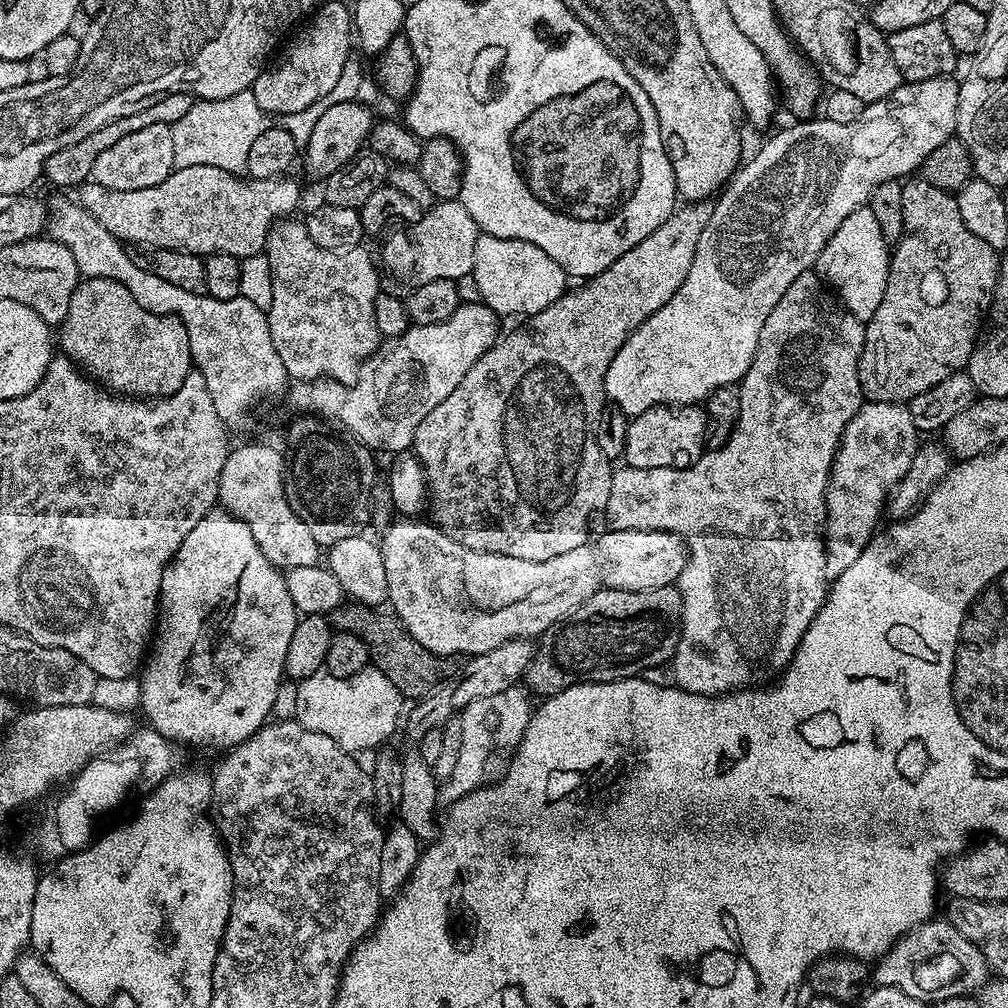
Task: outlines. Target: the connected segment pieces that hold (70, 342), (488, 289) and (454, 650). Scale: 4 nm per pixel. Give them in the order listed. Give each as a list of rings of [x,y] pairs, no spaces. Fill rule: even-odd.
[[[89,276],[81,279],[80,283],[72,289],[72,297],[68,299],[68,307],[62,319],[59,321],[58,327],[60,327],[60,344],[58,340],[59,351],[67,356],[73,364],[83,369],[96,384],[103,386],[112,394],[119,394],[125,398],[159,398],[161,396],[173,396],[182,386],[182,382],[186,382],[186,378],[194,370],[192,355],[190,354],[190,334],[186,334],[186,326],[184,323],[176,316],[154,314],[150,310],[146,310],[146,306],[138,306],[138,298],[134,298],[134,294],[130,294],[130,290],[126,290],[126,286],[122,286],[122,282],[114,282],[110,278]]]
[[[480,234],[474,246],[470,280],[476,283],[477,290],[484,295],[481,296],[483,303],[497,317],[530,318],[555,302],[566,290],[570,277],[562,266],[558,266],[558,262],[554,262],[554,258],[550,258],[550,254],[546,254],[546,250],[540,250],[530,242]]]
[[[418,518],[399,519],[378,540],[382,562],[386,562],[387,603],[392,604],[391,611],[408,627],[409,634],[441,658],[464,655],[473,658],[502,646],[500,640],[504,643],[523,640],[520,632],[528,633],[530,638],[539,638],[555,624],[567,620],[576,607],[586,603],[602,587],[602,576],[598,568],[596,572],[597,561],[591,547],[575,548],[570,554],[534,562],[510,558],[506,554],[470,550],[431,523],[422,524]]]

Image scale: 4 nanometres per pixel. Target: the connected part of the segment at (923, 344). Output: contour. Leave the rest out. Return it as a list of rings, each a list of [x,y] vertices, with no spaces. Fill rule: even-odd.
[[[922,178],[909,179],[902,190],[902,218],[904,219],[904,233],[890,252],[888,281],[886,282],[886,290],[882,294],[882,303],[878,306],[878,310],[874,310],[874,318],[870,318],[864,324],[864,345],[858,362],[858,378],[860,379],[860,391],[863,399],[868,402],[874,400],[890,402],[891,404],[907,402],[918,394],[922,394],[922,390],[936,386],[942,378],[948,378],[950,374],[967,369],[968,359],[972,357],[978,344],[976,327],[980,324],[980,311],[983,308],[985,311],[986,301],[996,287],[996,275],[1000,270],[997,249],[982,242],[982,238],[978,238],[978,234],[973,234],[966,226],[966,222],[962,222],[962,214],[958,214],[958,202],[951,191],[934,186]]]

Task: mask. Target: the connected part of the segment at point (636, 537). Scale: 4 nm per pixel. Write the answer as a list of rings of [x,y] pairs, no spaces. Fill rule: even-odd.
[[[639,528],[607,531],[600,536],[598,556],[601,561],[604,559],[608,563],[608,569],[603,569],[602,576],[609,588],[639,592],[664,590],[667,584],[671,585],[680,577],[686,567],[685,541],[671,532],[649,532]]]

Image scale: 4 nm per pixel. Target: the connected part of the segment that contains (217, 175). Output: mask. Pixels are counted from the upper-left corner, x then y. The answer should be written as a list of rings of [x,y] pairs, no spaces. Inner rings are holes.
[[[186,166],[176,168],[165,180],[158,182],[158,186],[142,190],[114,190],[95,182],[81,183],[78,188],[78,203],[87,212],[94,214],[94,218],[98,218],[98,222],[102,222],[102,226],[106,226],[106,230],[110,230],[110,234],[114,234],[125,245],[179,248],[195,252],[201,258],[211,252],[226,252],[243,258],[263,253],[268,243],[268,231],[277,217],[291,217],[295,213],[292,211],[299,206],[300,188],[288,179],[277,179],[269,186],[264,182],[249,183],[243,175],[220,170],[218,166]]]

